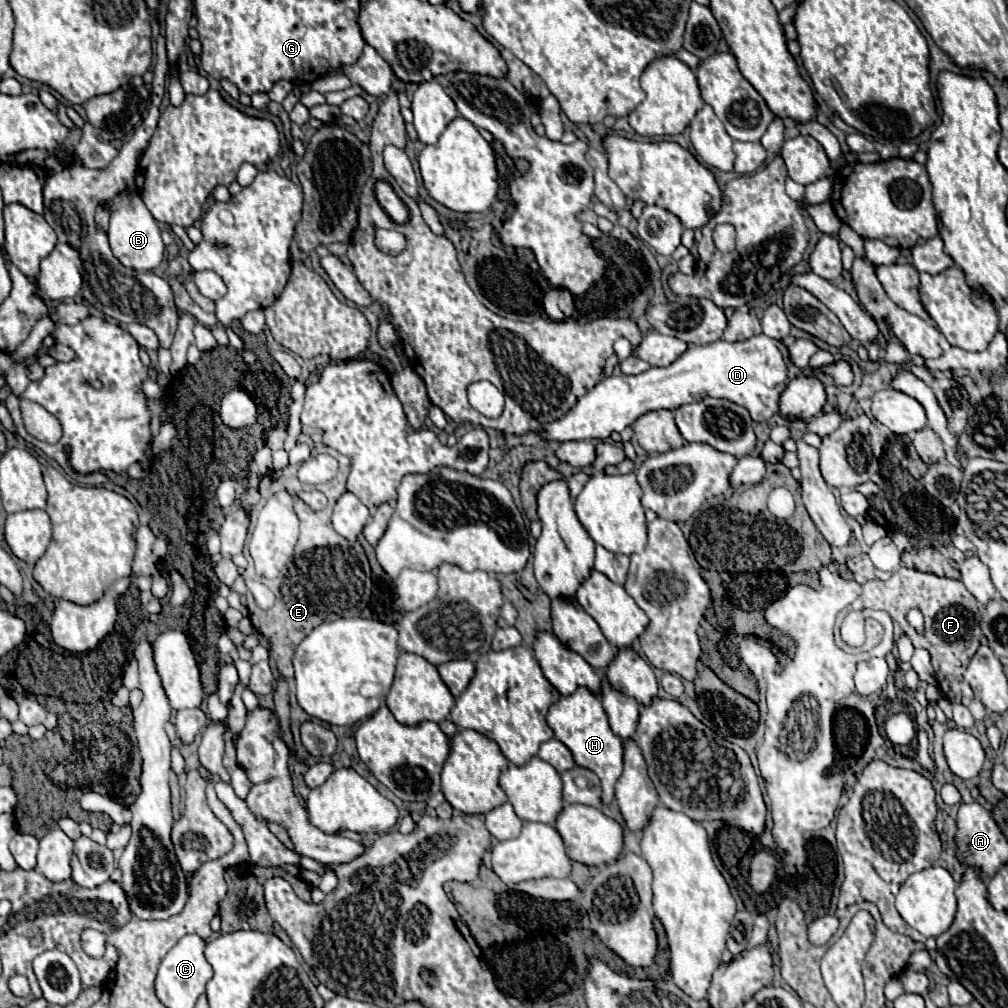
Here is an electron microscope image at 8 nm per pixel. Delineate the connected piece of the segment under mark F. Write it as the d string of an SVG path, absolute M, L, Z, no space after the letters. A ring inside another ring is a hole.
M900 567L886 581L872 579L872 581L864 583L860 599L866 609L882 609L882 611L890 613L890 617L900 623L902 631L912 637L914 647L922 647L922 649L930 651L934 675L936 675L938 687L942 689L946 699L960 701L962 705L970 705L974 695L972 695L970 685L962 679L962 673L980 645L980 637L982 637L980 615L982 613L980 613L976 597L964 587L962 581ZM910 609L922 611L924 633L918 633L916 629L912 629L908 625L906 613Z

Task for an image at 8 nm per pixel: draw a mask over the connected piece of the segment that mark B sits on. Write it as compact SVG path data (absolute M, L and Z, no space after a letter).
M138 195L134 197L116 197L112 205L112 217L110 217L110 227L108 227L108 241L114 257L130 269L136 271L150 271L160 265L164 259L164 245L160 237L160 229L156 219L150 215L146 205Z

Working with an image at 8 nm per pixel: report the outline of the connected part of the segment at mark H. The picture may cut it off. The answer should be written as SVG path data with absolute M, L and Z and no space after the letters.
M578 687L578 691L574 691L572 695L560 697L558 703L550 705L546 721L548 721L550 729L554 731L556 739L562 741L572 751L576 765L588 767L600 777L602 799L604 799L604 805L608 805L614 797L614 783L622 775L622 751L624 751L624 747L622 747L622 739L618 739L608 725L608 717L606 717L602 703L600 703L600 697L594 695L586 687Z

